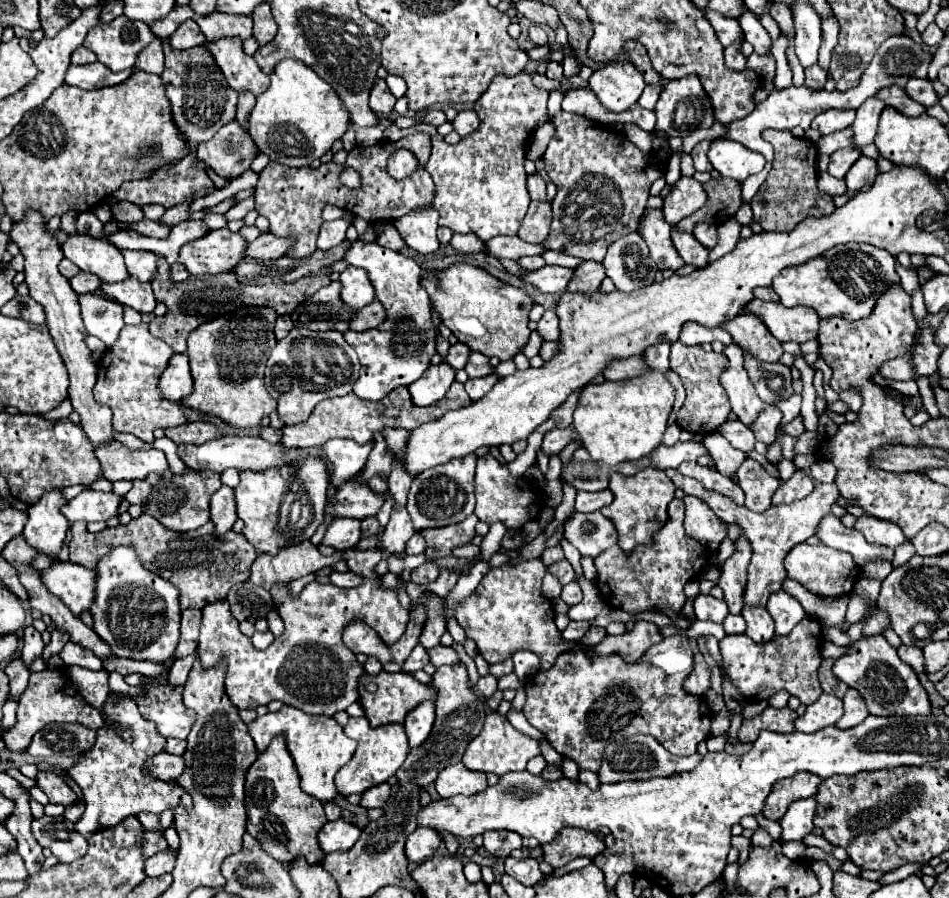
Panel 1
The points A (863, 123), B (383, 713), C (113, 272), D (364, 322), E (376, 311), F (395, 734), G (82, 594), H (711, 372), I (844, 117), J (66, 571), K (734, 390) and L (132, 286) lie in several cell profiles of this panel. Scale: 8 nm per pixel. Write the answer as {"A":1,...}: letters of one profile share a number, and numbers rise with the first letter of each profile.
{"A":1,"B":2,"C":3,"D":4,"E":4,"F":5,"G":6,"H":7,"I":8,"J":6,"K":9,"L":10}

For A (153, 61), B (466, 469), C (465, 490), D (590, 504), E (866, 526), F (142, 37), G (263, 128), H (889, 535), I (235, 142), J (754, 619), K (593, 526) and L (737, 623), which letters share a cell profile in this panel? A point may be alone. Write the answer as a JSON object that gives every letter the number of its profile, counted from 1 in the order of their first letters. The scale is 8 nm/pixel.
{"A":1,"B":2,"C":2,"D":3,"E":4,"F":5,"G":6,"H":4,"I":7,"J":8,"K":9,"L":10}

